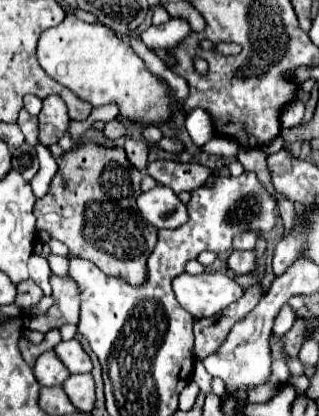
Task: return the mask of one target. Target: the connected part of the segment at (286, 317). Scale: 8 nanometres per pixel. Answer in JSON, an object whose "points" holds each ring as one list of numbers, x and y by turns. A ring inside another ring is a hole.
{"points":[[283,305,281,311,277,313,277,319,275,319,275,327,273,327,273,331,275,331,277,335,285,335,285,333,291,329,293,319,295,319,295,311,291,309,291,305]]}

